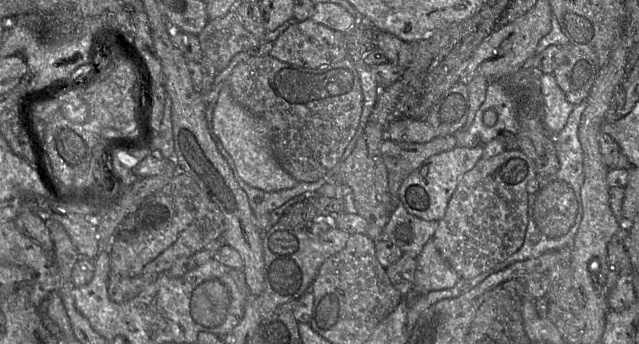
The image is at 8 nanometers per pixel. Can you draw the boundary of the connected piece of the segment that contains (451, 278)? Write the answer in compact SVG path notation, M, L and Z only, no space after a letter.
M434 237L431 238L417 257L413 291L425 295L435 290L451 288L459 280L460 276L442 256Z

